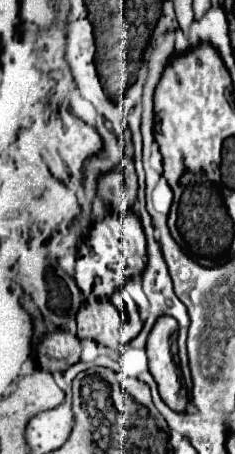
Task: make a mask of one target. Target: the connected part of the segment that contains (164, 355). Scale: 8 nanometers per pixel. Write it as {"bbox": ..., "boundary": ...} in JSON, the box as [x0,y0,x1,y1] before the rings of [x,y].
{"bbox":[147,316,187,412],"boundary":[[[161,316],[153,326],[147,340],[149,370],[157,382],[163,402],[175,412],[187,412],[187,390],[179,376],[177,364],[177,322],[169,316]]]}

